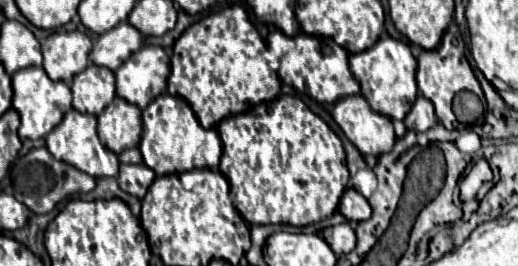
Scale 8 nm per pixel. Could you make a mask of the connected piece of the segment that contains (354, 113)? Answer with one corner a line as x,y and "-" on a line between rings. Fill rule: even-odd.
349,95
335,103
335,123
363,155
383,155
393,149
395,131
387,115
375,113
363,95

